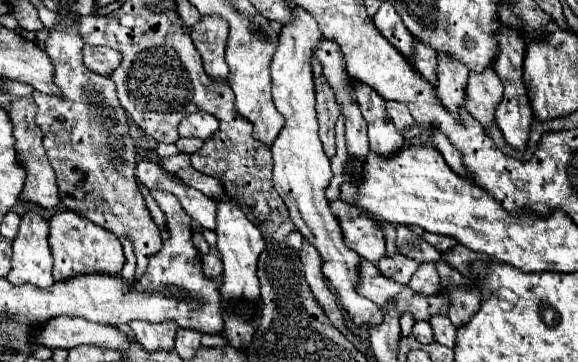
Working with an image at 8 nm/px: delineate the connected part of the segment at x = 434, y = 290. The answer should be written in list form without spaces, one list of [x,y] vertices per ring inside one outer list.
[[[424,262],[416,270],[408,286],[412,286],[412,290],[416,290],[418,294],[438,294],[438,284],[440,280],[438,280],[436,266],[432,262]]]

